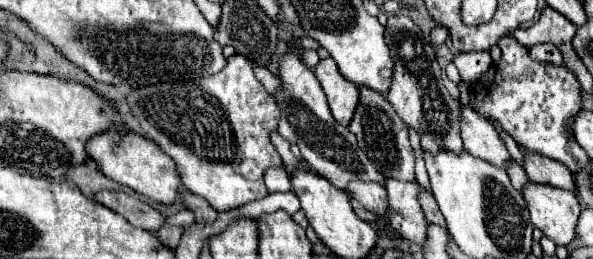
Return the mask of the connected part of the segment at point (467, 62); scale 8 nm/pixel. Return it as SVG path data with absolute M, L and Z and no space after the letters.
M467 52L467 54L457 54L453 64L457 66L461 78L473 86L477 82L479 76L483 76L487 72L487 68L491 68L493 60L489 52Z

